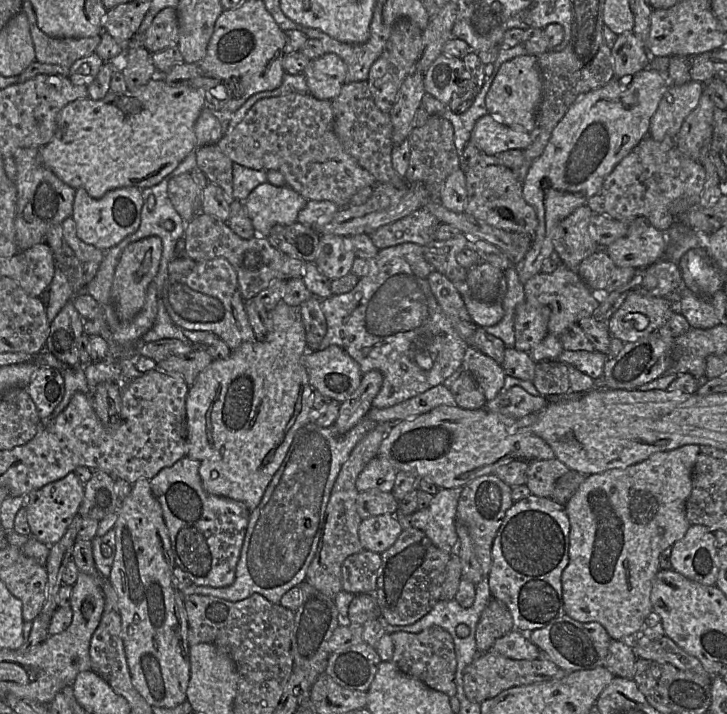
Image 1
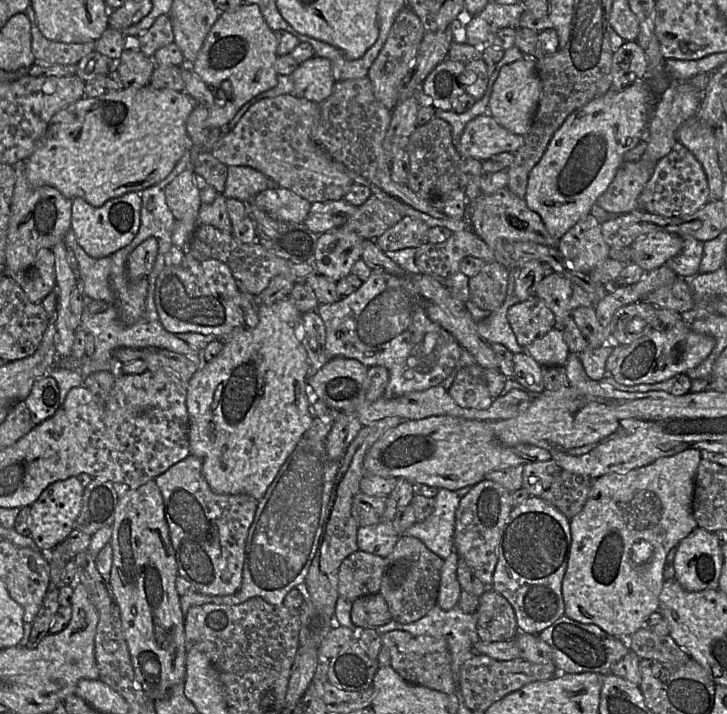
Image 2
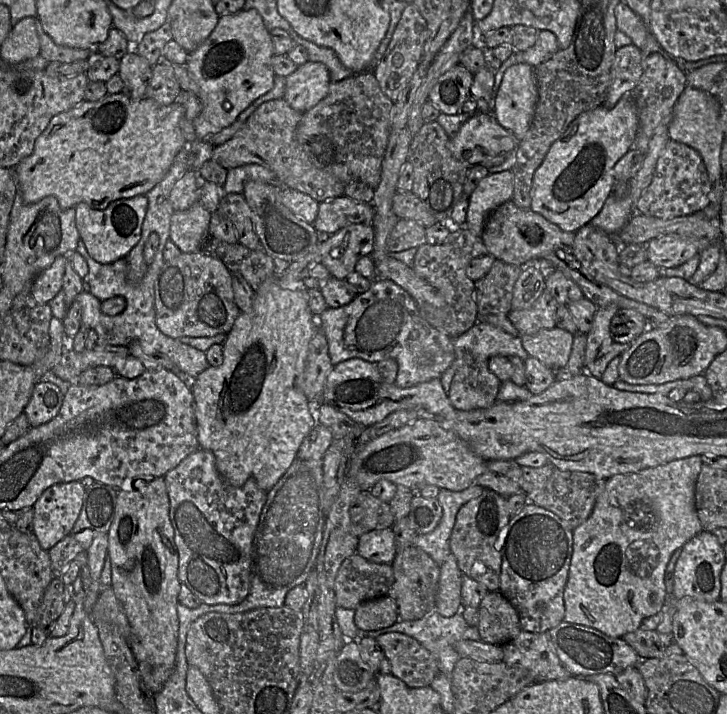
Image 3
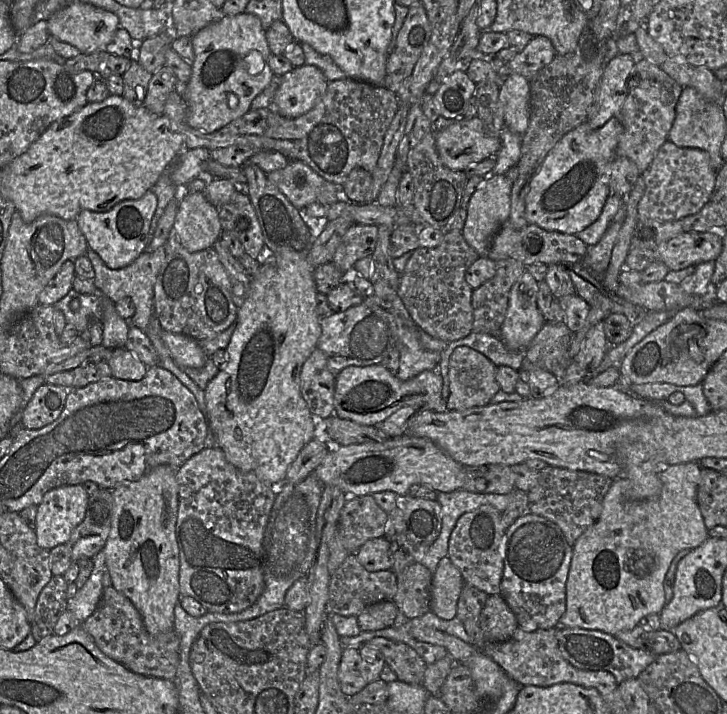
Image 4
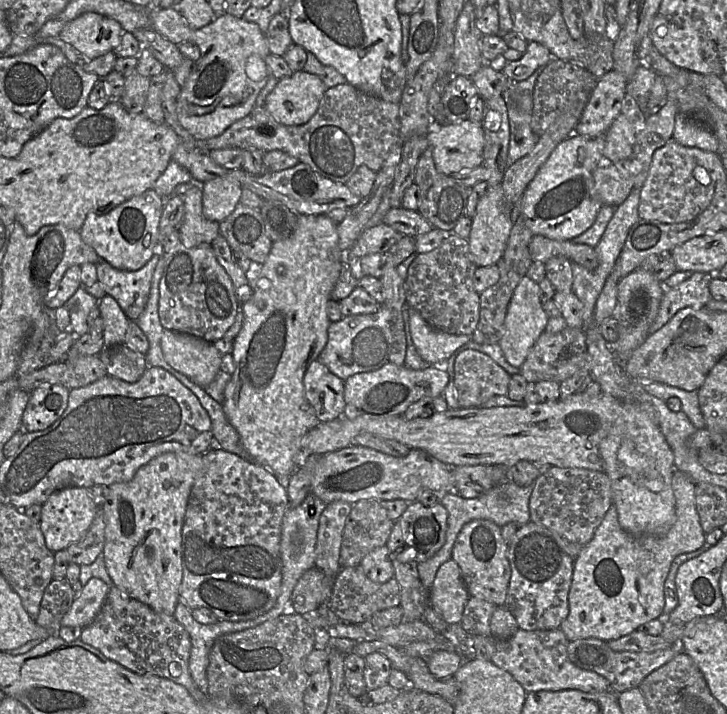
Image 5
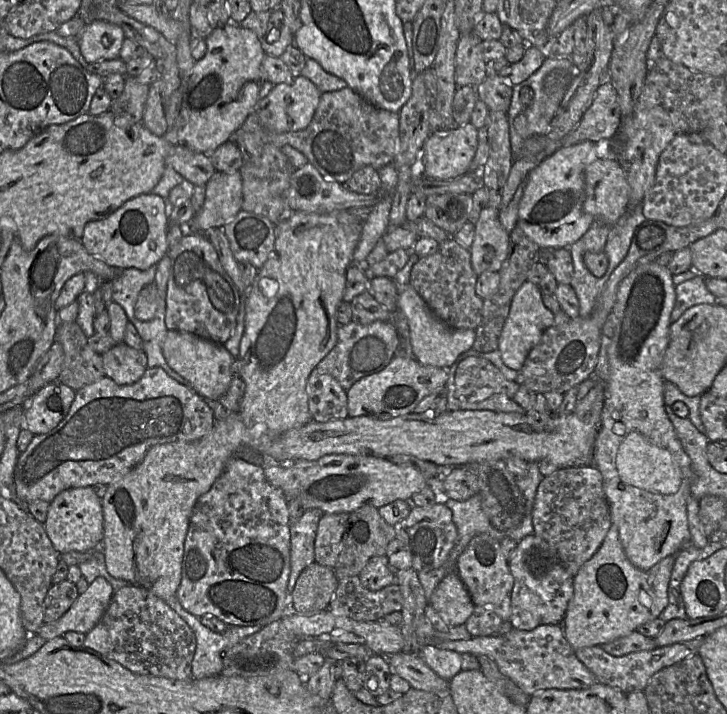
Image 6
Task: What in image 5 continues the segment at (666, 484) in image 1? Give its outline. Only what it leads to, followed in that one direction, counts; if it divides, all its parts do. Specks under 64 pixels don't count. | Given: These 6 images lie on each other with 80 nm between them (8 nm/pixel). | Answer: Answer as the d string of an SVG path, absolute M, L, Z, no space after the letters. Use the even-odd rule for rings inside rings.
M681 471L672 476L672 488L675 496L676 521L663 536L634 536L620 525L618 513L612 503L597 528L592 540L574 559L571 587L568 594L569 613L560 625L567 640L597 638L606 642L616 640L653 619L662 618L665 606L664 583L673 560L680 554L694 552L706 543L700 518L696 508L697 484Z

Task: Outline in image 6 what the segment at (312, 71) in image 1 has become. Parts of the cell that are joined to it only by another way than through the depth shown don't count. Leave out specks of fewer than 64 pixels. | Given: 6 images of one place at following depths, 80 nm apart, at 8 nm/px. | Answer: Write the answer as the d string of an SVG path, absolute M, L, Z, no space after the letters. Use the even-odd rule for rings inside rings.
M299 75L292 83L274 85L269 94L256 104L254 113L262 127L270 132L284 133L305 129L311 122L322 93L308 78Z

